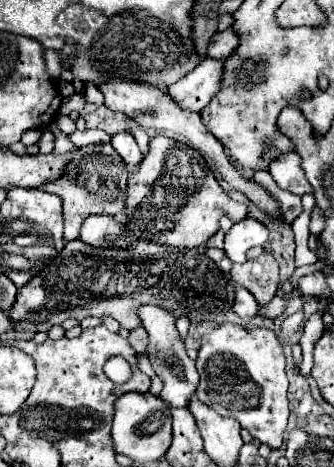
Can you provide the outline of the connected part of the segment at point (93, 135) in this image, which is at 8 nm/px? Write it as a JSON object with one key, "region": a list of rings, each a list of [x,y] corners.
{"region":[[[99,129],[76,130],[69,135],[69,138],[76,148],[82,148],[89,144],[108,143],[111,140],[108,134]]]}

